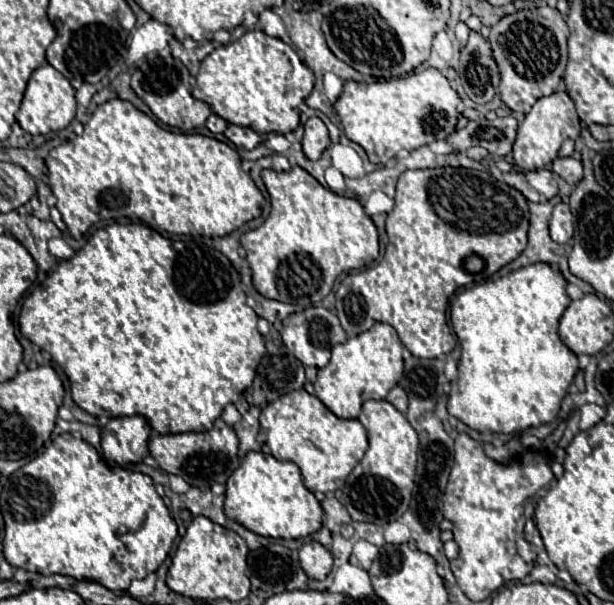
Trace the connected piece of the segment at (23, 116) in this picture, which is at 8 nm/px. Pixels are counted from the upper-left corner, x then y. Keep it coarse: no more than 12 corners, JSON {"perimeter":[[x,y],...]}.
{"perimeter":[[51,64],[31,74],[17,122],[31,136],[67,128],[73,86]]}

